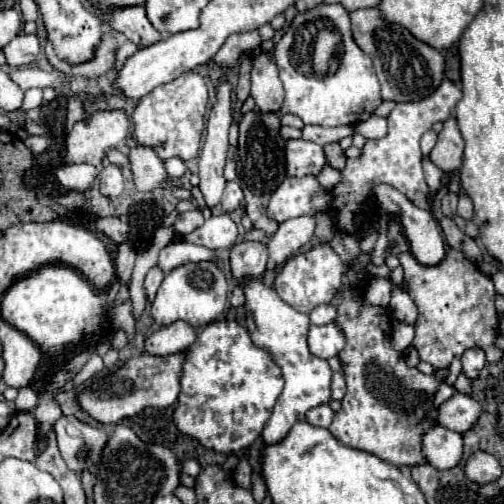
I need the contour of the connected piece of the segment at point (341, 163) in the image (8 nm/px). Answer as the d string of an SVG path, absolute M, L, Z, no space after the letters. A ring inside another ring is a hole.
M337 142L327 144L323 150L325 150L325 156L327 156L327 162L329 162L333 168L337 168L337 170L343 170L343 168L345 168L347 156L345 156L343 148L341 148Z

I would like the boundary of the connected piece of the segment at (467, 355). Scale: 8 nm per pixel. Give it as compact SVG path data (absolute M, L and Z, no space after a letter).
M466 350L461 358L462 372L469 378L475 380L485 366L485 354L477 350Z

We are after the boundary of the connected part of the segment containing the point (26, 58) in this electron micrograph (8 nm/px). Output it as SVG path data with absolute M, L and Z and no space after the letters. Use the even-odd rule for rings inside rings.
M21 34L3 48L3 54L11 68L31 64L39 54L39 38L35 34Z

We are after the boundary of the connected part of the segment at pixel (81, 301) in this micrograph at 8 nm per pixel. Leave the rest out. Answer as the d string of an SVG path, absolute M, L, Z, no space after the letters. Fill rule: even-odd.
M49 264L17 280L1 300L1 316L25 332L45 354L59 356L65 346L95 332L105 316L107 292L97 292L75 268Z

